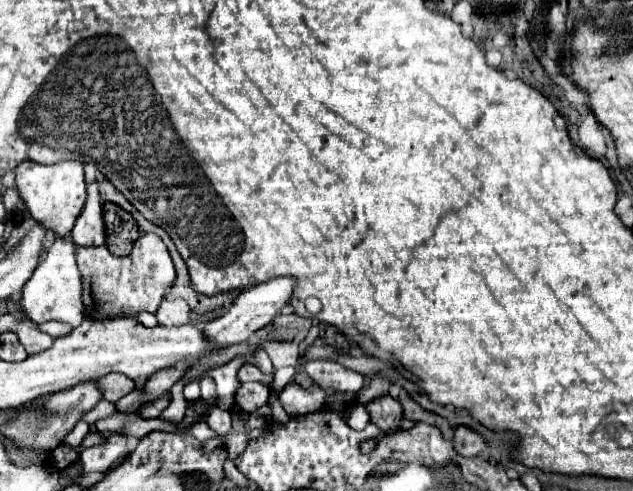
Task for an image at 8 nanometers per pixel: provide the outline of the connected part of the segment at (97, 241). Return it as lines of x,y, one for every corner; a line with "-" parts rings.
98,183
88,185
86,207
82,209
82,213
76,219
76,225
72,229
72,243
76,247
104,245
104,215
102,215

